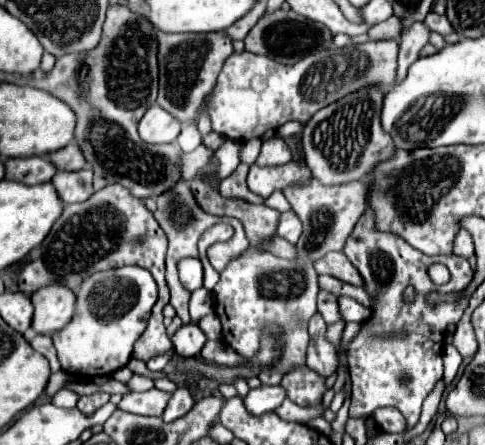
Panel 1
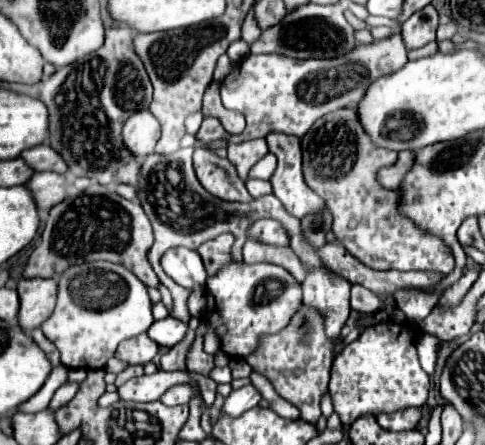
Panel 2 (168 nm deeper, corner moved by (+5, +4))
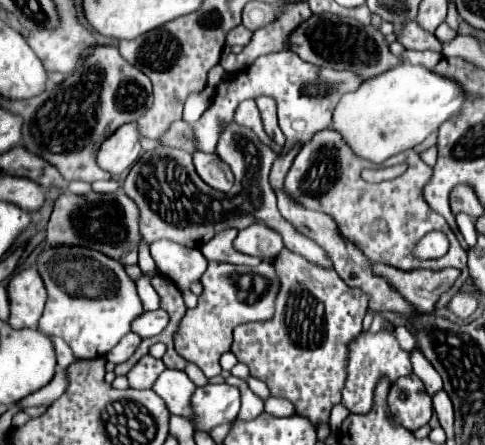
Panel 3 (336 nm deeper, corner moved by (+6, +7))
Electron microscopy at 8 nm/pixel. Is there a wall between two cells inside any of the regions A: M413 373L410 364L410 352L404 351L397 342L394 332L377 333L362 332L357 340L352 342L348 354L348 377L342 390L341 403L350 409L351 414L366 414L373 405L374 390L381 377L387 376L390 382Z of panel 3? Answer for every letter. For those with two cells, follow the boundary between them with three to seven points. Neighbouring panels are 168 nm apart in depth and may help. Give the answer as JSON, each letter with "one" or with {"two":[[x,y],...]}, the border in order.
{"A":"one"}

